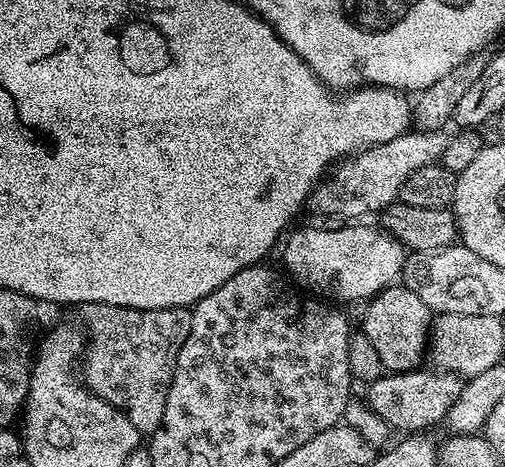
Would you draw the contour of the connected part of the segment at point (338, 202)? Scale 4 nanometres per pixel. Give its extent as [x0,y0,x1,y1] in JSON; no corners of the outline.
[308,129,447,221]

